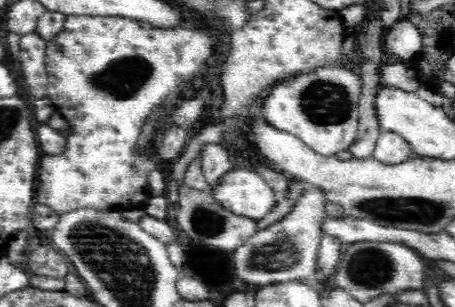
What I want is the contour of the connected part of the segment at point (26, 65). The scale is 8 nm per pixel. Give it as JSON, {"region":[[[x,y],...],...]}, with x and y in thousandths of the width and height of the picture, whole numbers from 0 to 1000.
{"region":[[[79,104],[53,111],[40,147],[40,202],[57,261],[57,280],[75,316],[97,319],[105,306],[108,267],[101,235],[101,156],[108,127]]]}

